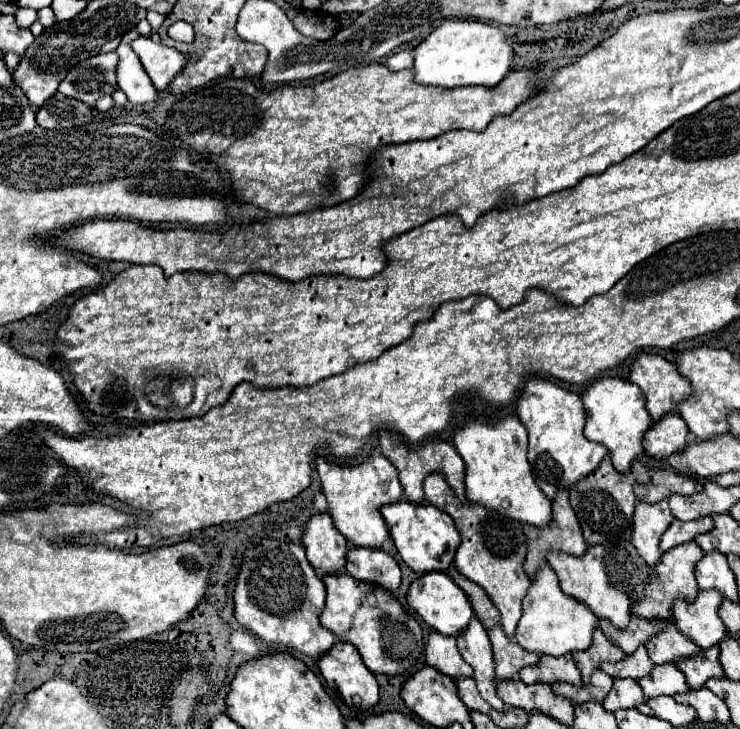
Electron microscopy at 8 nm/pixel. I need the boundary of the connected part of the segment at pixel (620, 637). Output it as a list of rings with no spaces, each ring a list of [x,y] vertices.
[[[632,616],[630,626],[626,630],[614,628],[608,620],[600,620],[598,624],[600,624],[600,630],[604,632],[604,636],[612,644],[622,648],[624,654],[632,654],[632,652],[636,652],[638,646],[646,646],[652,636],[660,634],[668,626],[668,622],[664,622],[664,620],[644,620],[638,616]]]

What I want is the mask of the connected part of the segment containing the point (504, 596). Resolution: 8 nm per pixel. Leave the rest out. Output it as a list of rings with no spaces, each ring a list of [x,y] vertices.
[[[430,474],[424,480],[424,494],[426,502],[448,512],[460,532],[460,546],[454,558],[454,566],[458,574],[472,580],[490,596],[494,606],[500,610],[502,628],[510,640],[514,640],[514,632],[518,620],[522,616],[522,598],[528,592],[530,578],[524,572],[524,558],[526,558],[526,536],[522,534],[522,524],[500,516],[498,512],[486,510],[480,504],[464,506],[456,500],[454,492],[446,484],[442,474]]]

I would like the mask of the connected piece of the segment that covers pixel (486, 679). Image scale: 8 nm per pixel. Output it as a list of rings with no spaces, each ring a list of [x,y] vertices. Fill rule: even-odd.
[[[474,616],[470,626],[456,638],[458,650],[462,658],[474,668],[474,680],[478,686],[480,696],[498,712],[506,710],[506,704],[500,700],[496,692],[496,678],[494,678],[494,656],[488,634],[480,620]]]

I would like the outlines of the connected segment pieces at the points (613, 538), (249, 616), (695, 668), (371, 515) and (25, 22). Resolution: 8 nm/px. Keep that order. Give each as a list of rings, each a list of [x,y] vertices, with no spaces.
[[[606,456],[598,470],[592,472],[588,478],[576,482],[570,488],[570,504],[580,520],[582,534],[588,546],[598,546],[598,544],[616,544],[620,540],[630,540],[632,538],[632,516],[634,516],[634,506],[636,506],[636,496],[634,496],[634,486],[650,484],[650,472],[636,460],[630,468],[630,472],[620,474],[614,470],[610,456]]]
[[[264,538],[260,544],[246,550],[244,562],[242,562],[242,568],[238,574],[238,584],[234,590],[234,604],[236,604],[234,616],[236,616],[238,624],[244,626],[246,630],[250,630],[252,634],[256,634],[260,640],[264,640],[270,646],[276,644],[280,648],[296,650],[296,652],[302,652],[302,654],[318,660],[320,656],[328,654],[330,648],[336,644],[336,636],[320,624],[320,614],[326,604],[324,582],[320,580],[316,570],[310,568],[304,546],[300,546],[300,544],[284,544],[278,540]]]
[[[712,646],[708,650],[700,650],[696,656],[692,656],[692,660],[680,660],[680,672],[686,676],[688,686],[692,690],[704,688],[706,680],[710,678],[724,678],[724,670],[720,668],[720,660],[718,660],[720,648]]]
[[[372,452],[370,458],[358,466],[338,466],[318,456],[316,470],[322,482],[322,492],[328,500],[328,512],[340,534],[344,534],[352,546],[380,550],[388,538],[388,526],[380,514],[380,508],[396,504],[404,498],[396,468],[388,462],[388,458]]]
[[[18,8],[18,12],[16,12],[16,24],[20,28],[30,28],[32,22],[36,22],[36,10],[34,8]]]

